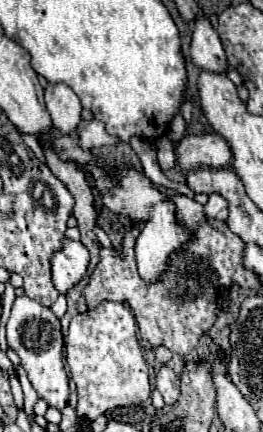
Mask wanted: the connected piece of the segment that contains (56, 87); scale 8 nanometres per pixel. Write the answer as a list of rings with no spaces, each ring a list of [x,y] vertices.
[[[50,83],[44,89],[46,109],[52,117],[52,123],[60,133],[70,133],[82,121],[80,117],[80,99],[66,83]]]

